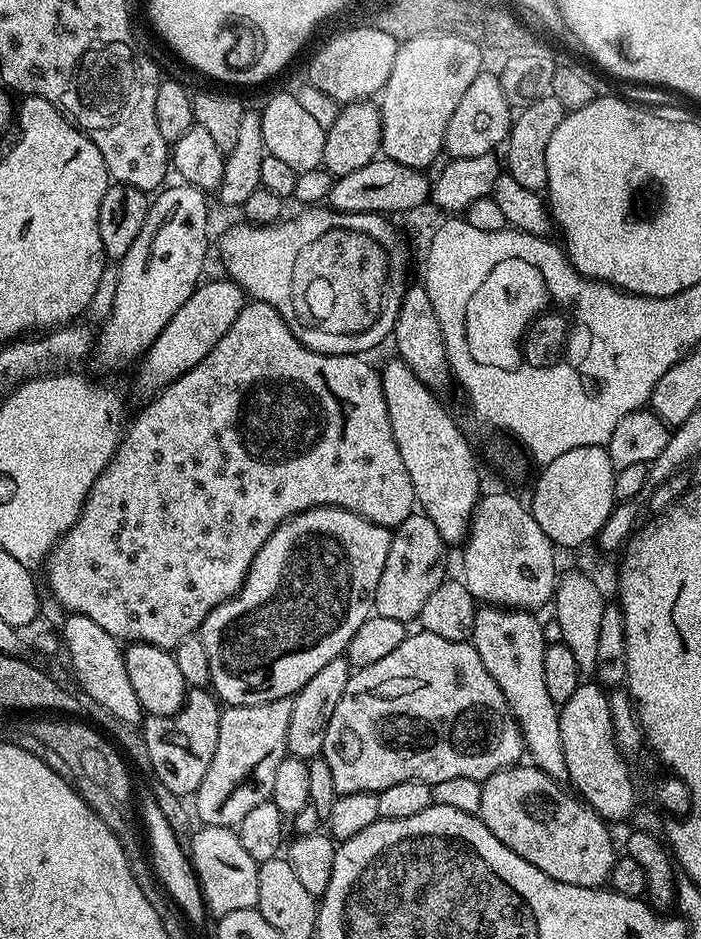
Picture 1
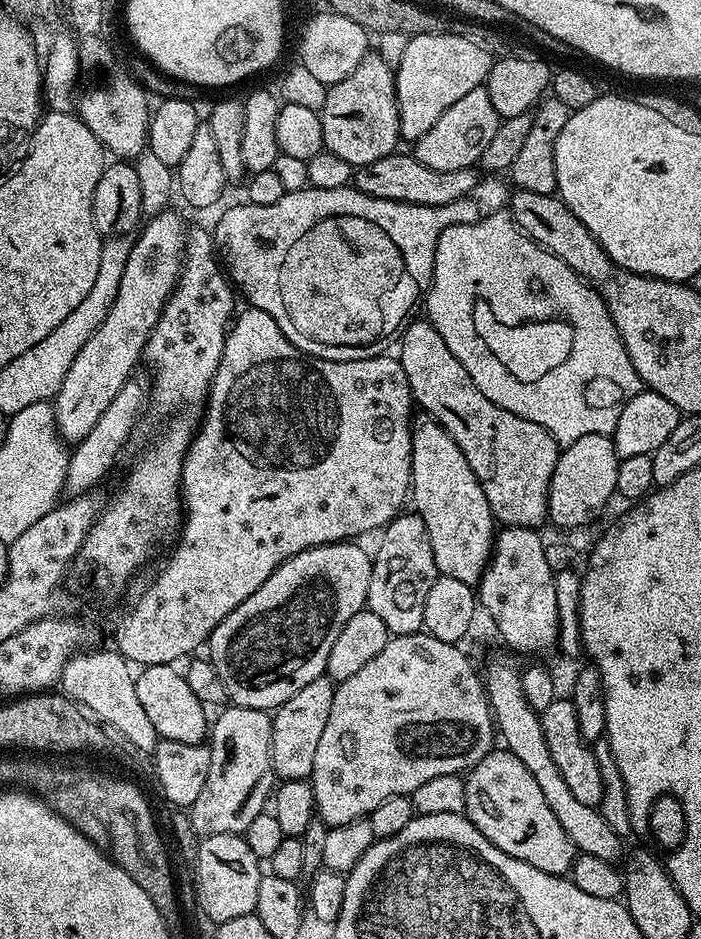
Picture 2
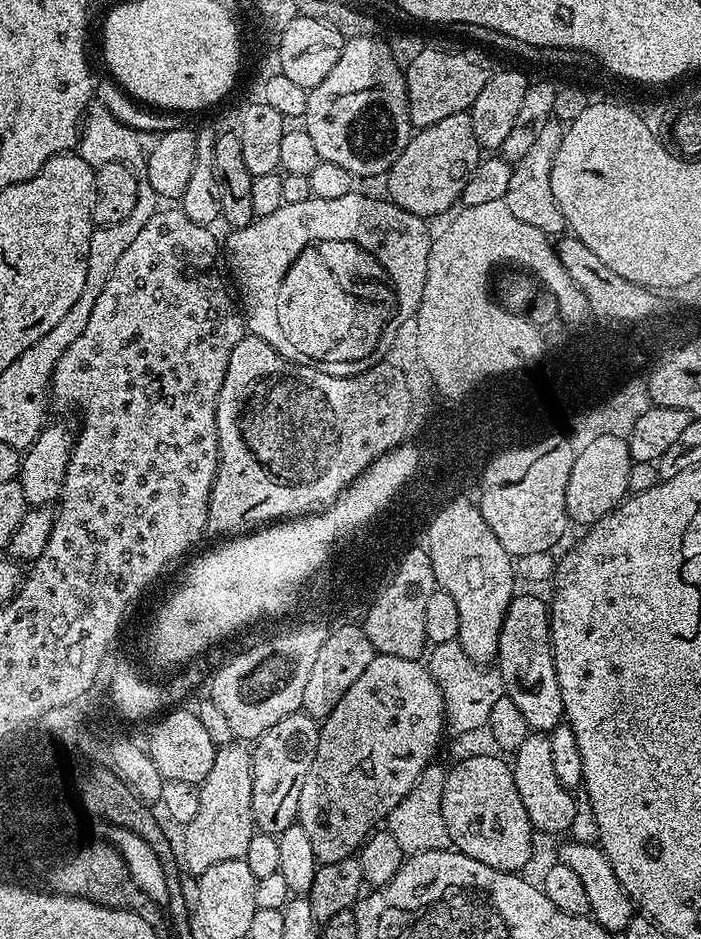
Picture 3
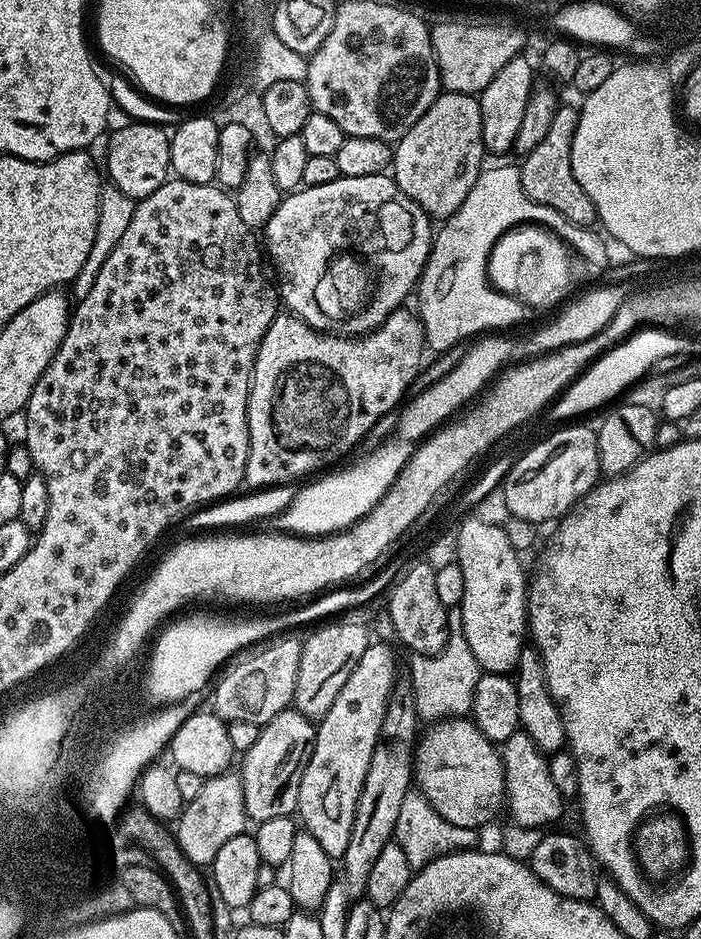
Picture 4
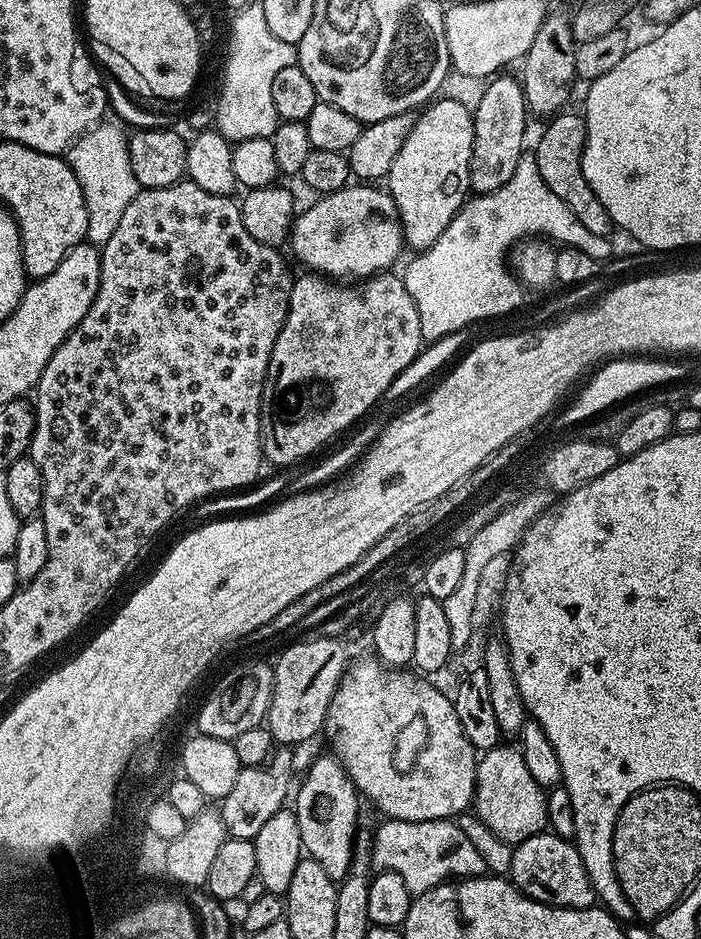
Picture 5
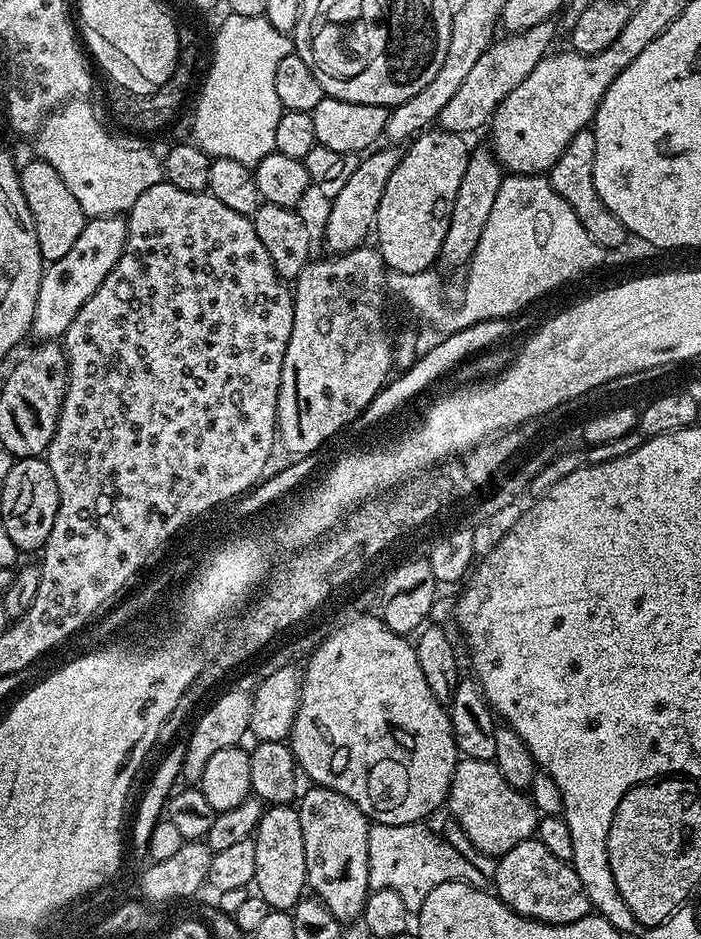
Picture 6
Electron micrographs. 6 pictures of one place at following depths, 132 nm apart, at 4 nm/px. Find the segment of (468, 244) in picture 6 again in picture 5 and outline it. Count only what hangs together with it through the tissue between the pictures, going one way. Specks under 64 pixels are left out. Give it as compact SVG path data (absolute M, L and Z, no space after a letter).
M500 74L483 85L484 93L472 108L474 122L474 146L468 163L468 186L473 193L493 192L498 186L506 186L518 170L518 162L526 151L524 131L528 128L530 113L524 100L524 87L514 75Z

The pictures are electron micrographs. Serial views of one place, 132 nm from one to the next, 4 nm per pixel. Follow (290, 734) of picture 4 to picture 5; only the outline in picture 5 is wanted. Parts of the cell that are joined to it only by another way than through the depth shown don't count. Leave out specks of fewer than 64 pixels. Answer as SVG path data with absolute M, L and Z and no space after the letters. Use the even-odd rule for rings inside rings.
M276 750L262 764L253 768L241 767L230 794L219 801L218 811L233 840L255 840L258 830L273 814L278 814L289 803L292 784L292 756L288 750ZM292 784L292 785L291 785ZM288 787L289 792L288 792Z

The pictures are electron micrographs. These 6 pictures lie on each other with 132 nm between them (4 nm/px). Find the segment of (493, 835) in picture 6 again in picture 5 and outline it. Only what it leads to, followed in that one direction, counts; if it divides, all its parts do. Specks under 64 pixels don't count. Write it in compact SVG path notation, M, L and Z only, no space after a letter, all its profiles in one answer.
M504 747L492 748L477 759L474 813L498 839L505 840L508 846L515 846L548 828L548 794L534 782L519 747Z

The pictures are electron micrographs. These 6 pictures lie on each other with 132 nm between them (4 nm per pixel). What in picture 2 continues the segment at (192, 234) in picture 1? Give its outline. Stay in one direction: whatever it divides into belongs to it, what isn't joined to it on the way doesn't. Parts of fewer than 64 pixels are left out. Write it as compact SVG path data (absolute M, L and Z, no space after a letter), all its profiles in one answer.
M172 211L158 213L147 221L148 225L145 223L139 229L132 241L130 258L126 258L126 274L122 274L114 306L106 314L102 326L90 334L86 346L78 350L78 358L74 358L70 370L66 370L66 378L54 397L56 431L65 442L79 442L86 438L114 396L135 373L132 371L136 363L141 363L144 347L164 304L180 281L186 227L183 218Z

